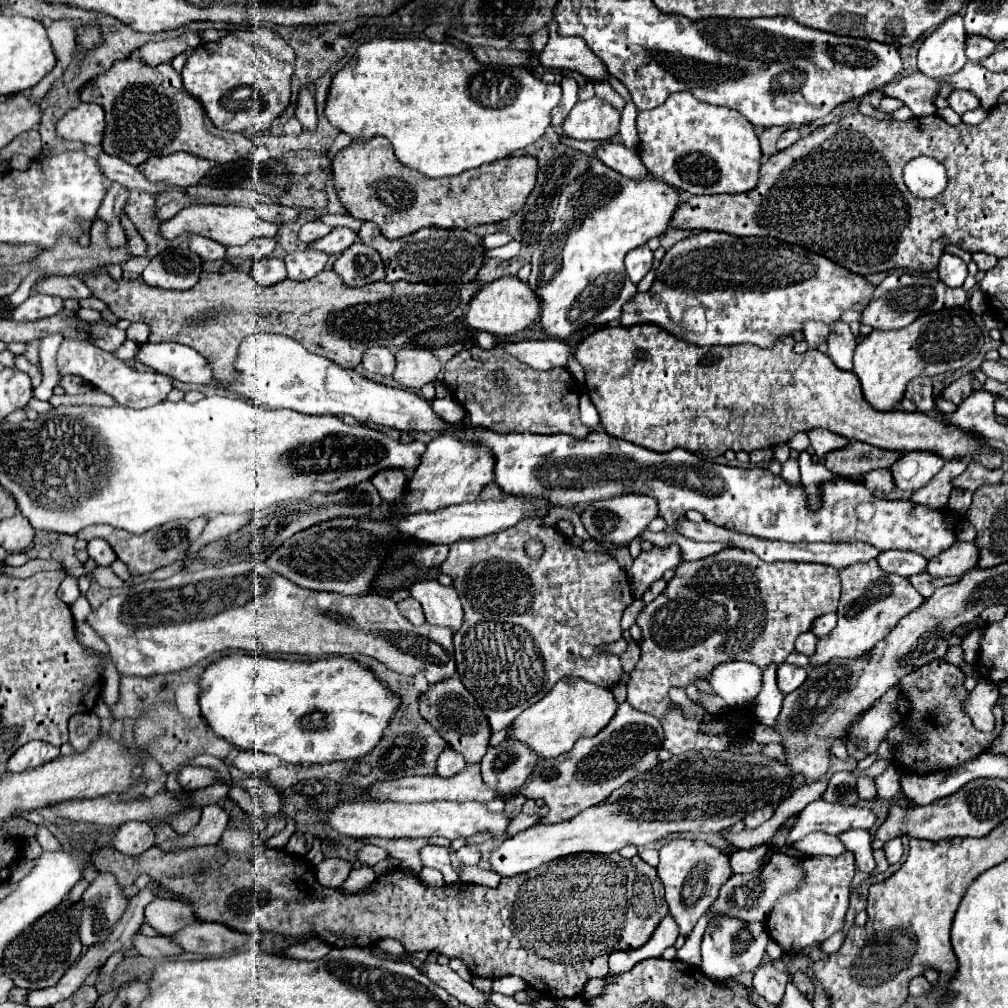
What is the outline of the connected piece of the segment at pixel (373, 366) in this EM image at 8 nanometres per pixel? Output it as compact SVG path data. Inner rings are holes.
M372 346L364 352L362 356L362 366L372 372L372 374L384 374L384 376L392 376L396 360L394 354L384 348L384 346Z

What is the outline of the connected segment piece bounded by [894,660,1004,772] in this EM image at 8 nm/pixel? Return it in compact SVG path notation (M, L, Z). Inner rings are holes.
M934 660L932 664L926 664L922 670L908 674L906 678L900 680L902 692L912 700L912 710L908 714L906 726L914 730L924 742L918 748L898 748L894 752L896 762L902 764L904 770L916 770L916 772L930 772L932 768L952 768L960 766L966 760L976 758L988 746L1000 736L1000 730L1004 726L1002 720L1002 708L994 706L994 716L996 716L996 728L992 732L980 732L974 728L972 720L968 718L966 712L962 712L960 702L964 696L968 696L968 690L964 688L964 672L958 666L946 664L942 660ZM946 674L954 674L956 684L950 686L946 684ZM918 678L930 678L930 690L922 692L916 688Z

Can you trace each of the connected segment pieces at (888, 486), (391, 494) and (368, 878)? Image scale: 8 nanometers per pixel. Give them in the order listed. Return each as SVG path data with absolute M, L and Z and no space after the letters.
M872 470L872 472L868 472L868 476L864 476L864 484L872 492L890 492L894 488L890 470Z
M384 468L372 476L372 484L378 488L380 496L388 502L400 500L406 484L406 474L398 468Z
M360 866L360 868L354 868L348 876L348 880L342 884L342 890L344 892L360 892L364 890L370 882L374 882L376 874L374 874L374 868L370 866Z

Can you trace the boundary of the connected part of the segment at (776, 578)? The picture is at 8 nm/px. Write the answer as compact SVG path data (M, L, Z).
M726 548L708 558L694 562L682 562L676 568L674 578L668 582L664 592L638 616L642 628L642 656L636 668L630 672L628 702L646 714L660 718L670 706L668 690L672 686L684 688L694 678L706 678L710 668L718 662L746 660L756 666L768 666L770 662L782 664L794 650L794 640L812 628L812 622L828 612L836 612L840 598L838 570L826 564L804 564L804 562L770 562L766 564L754 552L742 548Z

